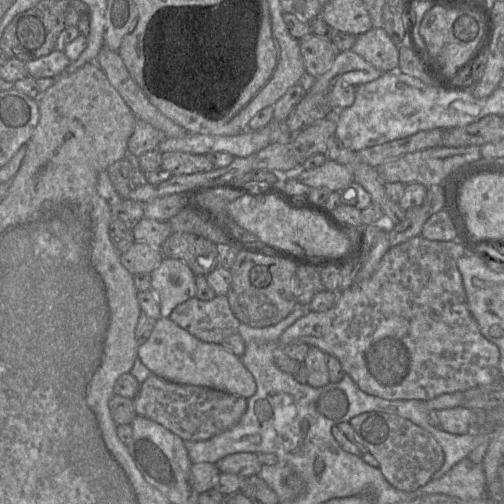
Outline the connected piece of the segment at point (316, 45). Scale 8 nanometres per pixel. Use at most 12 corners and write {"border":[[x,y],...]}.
{"border":[[331,39],[300,40],[306,77],[316,79],[338,51]]}

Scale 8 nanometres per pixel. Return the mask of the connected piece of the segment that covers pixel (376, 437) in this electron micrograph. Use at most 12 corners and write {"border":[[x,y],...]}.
{"border":[[373,411],[349,423],[398,490],[426,485],[444,463],[436,439]]}

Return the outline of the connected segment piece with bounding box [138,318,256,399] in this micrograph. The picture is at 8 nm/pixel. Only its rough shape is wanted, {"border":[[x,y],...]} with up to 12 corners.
{"border":[[156,320],[138,359],[169,382],[248,399],[240,357]]}

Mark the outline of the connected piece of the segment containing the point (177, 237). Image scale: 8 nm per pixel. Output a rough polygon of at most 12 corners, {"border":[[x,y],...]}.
{"border":[[172,233],[159,249],[185,262],[195,276],[220,266],[216,244]]}

